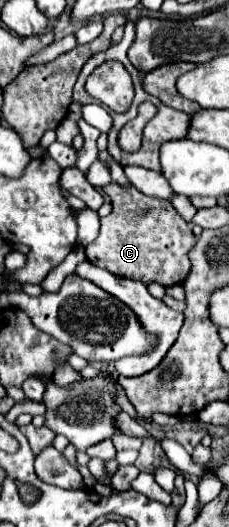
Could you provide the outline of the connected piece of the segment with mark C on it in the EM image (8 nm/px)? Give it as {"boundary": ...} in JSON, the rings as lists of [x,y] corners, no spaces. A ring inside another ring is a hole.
{"boundary":[[[109,182],[103,186],[103,192],[111,198],[113,210],[109,216],[101,218],[99,236],[85,248],[87,260],[111,274],[139,280],[143,284],[181,284],[191,270],[189,250],[197,242],[189,222],[183,220],[167,200],[145,196],[133,186]]]}

